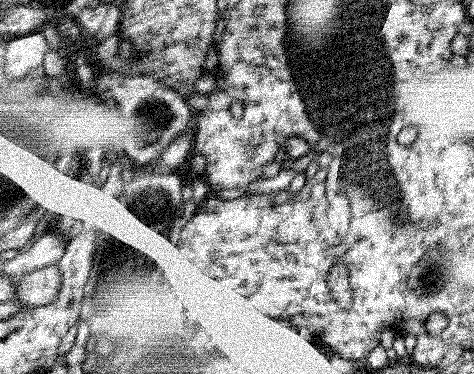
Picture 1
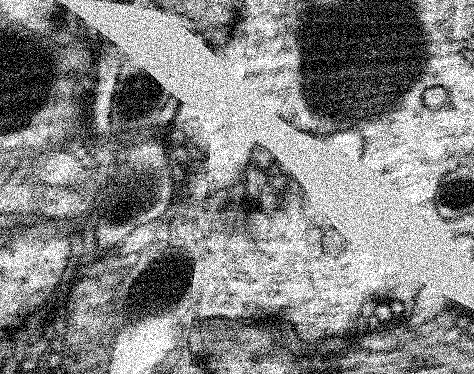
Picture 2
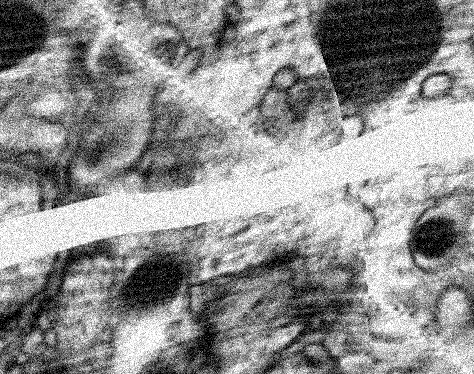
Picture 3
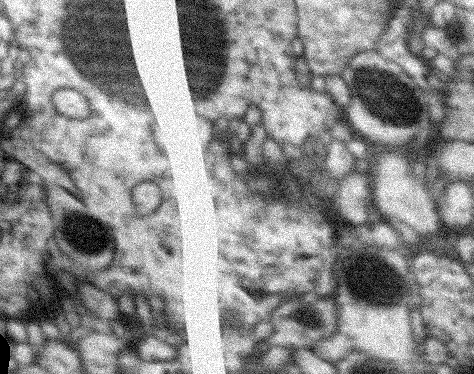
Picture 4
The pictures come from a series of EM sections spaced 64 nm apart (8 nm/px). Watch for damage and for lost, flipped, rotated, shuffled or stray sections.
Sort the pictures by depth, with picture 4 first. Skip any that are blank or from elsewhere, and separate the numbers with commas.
4, 3, 2, 1

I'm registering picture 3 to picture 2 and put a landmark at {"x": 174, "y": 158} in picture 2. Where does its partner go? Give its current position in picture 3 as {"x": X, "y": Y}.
{"x": 166, "y": 102}

